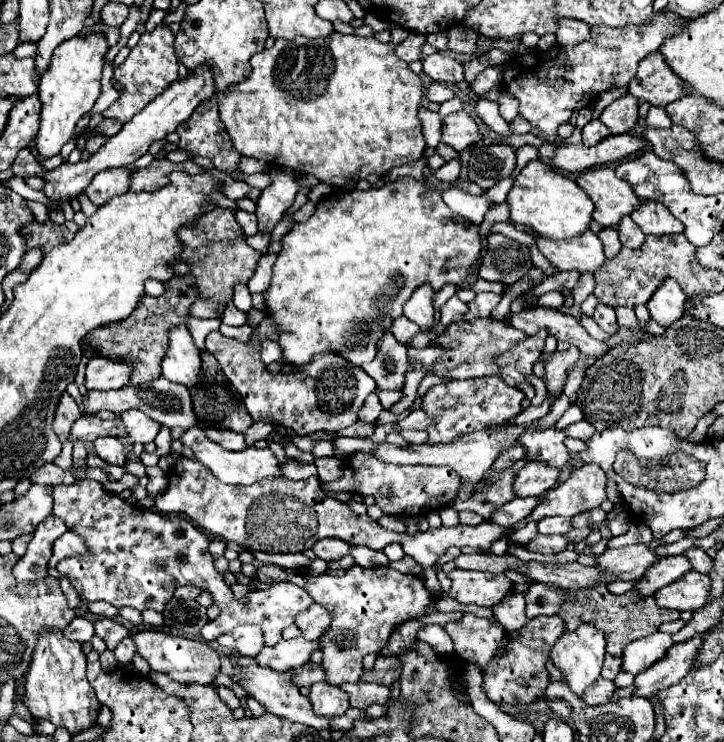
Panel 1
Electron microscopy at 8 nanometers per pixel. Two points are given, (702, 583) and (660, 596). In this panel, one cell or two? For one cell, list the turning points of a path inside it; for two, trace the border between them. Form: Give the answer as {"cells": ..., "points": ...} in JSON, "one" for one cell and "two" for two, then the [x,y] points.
{"cells":"one","points":[[680,586]]}

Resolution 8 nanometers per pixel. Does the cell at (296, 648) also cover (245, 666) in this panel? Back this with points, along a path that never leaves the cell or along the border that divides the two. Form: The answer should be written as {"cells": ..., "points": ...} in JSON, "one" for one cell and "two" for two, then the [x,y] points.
{"cells":"two","points":[[255,658],[256,660],[258,660],[260,664],[263,664],[267,667],[272,667],[275,671],[286,671],[288,668],[292,668]]}

